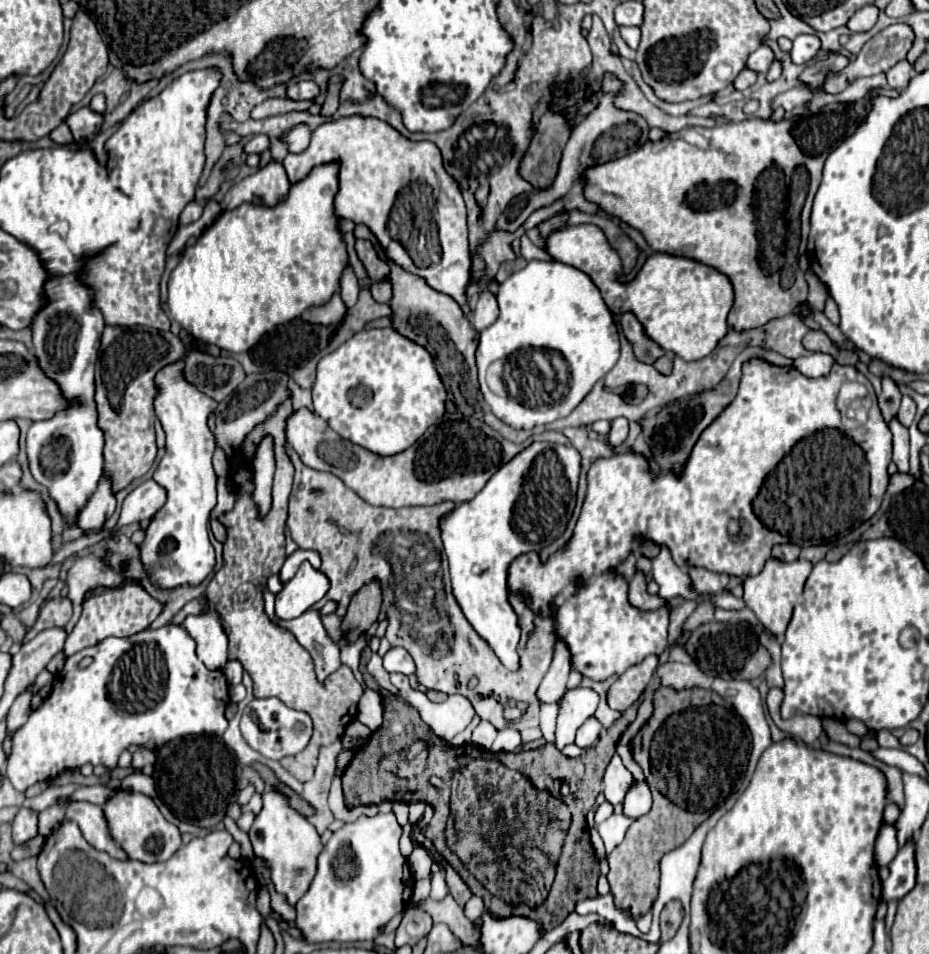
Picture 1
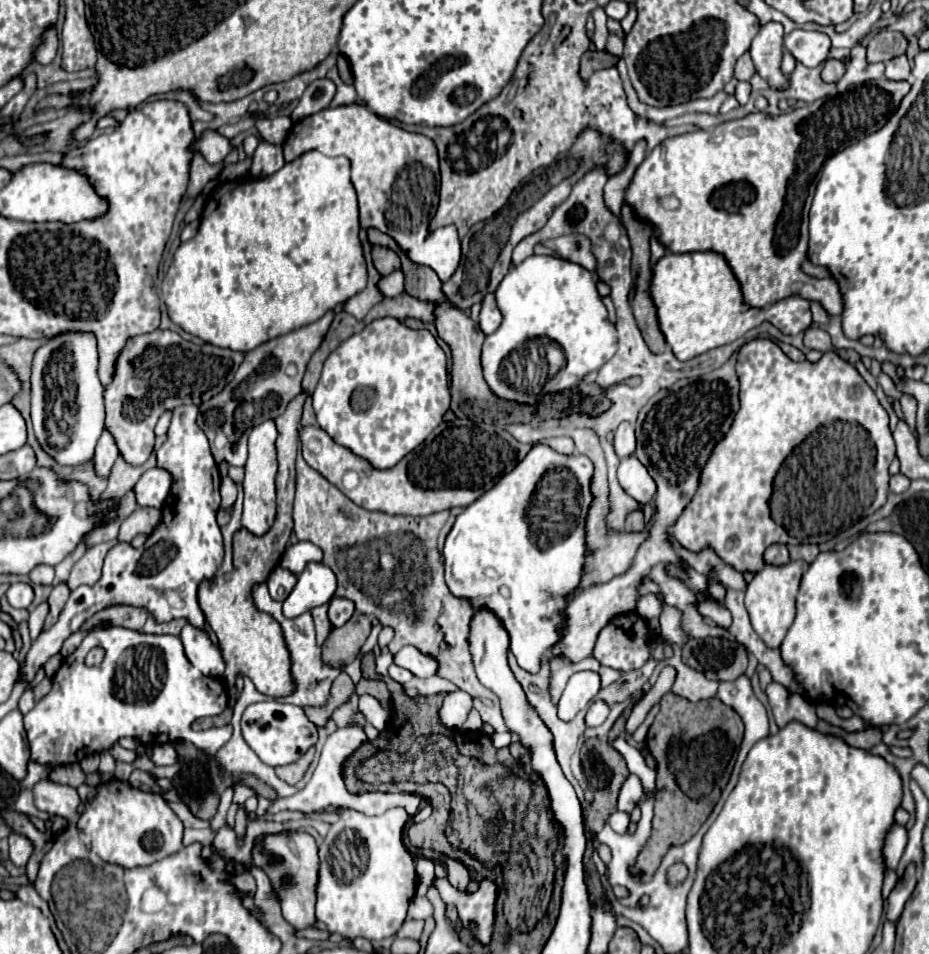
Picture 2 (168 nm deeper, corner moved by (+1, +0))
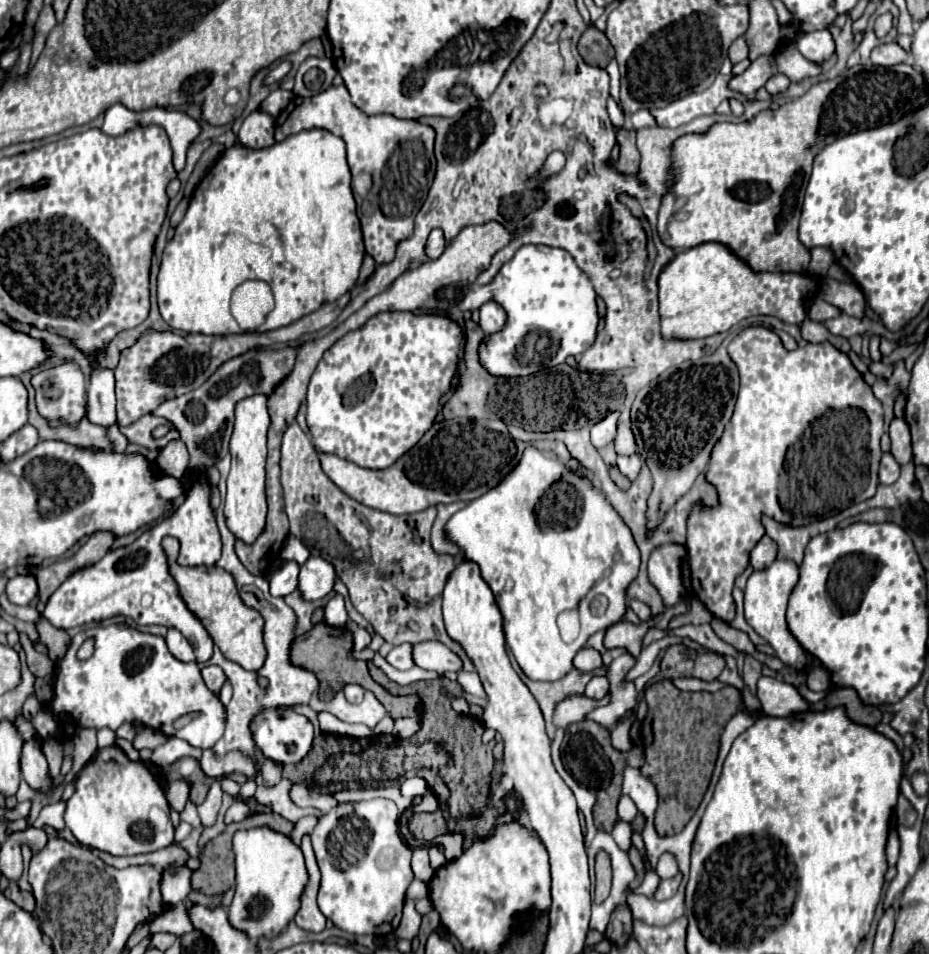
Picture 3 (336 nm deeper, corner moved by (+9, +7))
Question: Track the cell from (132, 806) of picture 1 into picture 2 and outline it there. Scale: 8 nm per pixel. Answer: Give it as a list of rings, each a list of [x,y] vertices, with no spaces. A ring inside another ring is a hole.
[[[110,780],[108,784],[102,784],[102,786],[98,784],[96,796],[90,800],[90,804],[86,806],[86,810],[80,816],[76,826],[84,832],[86,840],[92,844],[92,850],[104,862],[112,862],[112,864],[118,864],[124,868],[154,864],[182,848],[182,830],[184,828],[182,828],[182,822],[178,820],[178,816],[168,808],[168,804],[158,794],[136,790],[128,782],[120,782],[120,780]]]

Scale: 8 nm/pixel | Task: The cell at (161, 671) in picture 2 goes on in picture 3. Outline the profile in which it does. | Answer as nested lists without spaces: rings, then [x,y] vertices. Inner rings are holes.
[[[108,625],[108,627],[90,627],[72,637],[72,643],[58,663],[56,683],[54,683],[54,699],[50,703],[54,713],[66,713],[68,719],[62,721],[66,729],[60,729],[60,739],[68,739],[74,735],[76,727],[110,727],[116,731],[122,723],[140,723],[154,731],[160,731],[168,737],[180,737],[188,741],[192,747],[210,749],[224,735],[224,705],[216,699],[216,695],[204,685],[198,663],[182,663],[178,661],[166,647],[162,637],[140,633],[128,625]],[[86,639],[94,639],[94,655],[88,661],[78,661],[76,651]],[[190,711],[198,711],[200,715],[184,725],[182,729],[174,729],[174,721]]]

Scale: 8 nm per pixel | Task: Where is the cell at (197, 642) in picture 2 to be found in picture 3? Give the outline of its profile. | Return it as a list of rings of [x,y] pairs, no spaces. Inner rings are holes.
[[[170,629],[168,635],[166,635],[166,645],[168,645],[168,651],[180,659],[180,661],[194,661],[194,651],[190,647],[190,643],[184,639],[184,635],[176,629]]]

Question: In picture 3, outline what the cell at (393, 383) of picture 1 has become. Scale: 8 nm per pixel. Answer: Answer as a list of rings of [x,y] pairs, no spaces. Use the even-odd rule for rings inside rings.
[[[378,313],[356,331],[336,341],[318,363],[306,399],[306,421],[314,449],[332,453],[368,469],[386,469],[410,451],[432,427],[440,397],[450,391],[458,371],[462,349],[462,329],[446,315],[432,313]]]

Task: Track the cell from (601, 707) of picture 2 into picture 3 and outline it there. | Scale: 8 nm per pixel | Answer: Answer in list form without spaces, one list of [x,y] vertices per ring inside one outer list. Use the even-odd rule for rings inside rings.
[[[594,675],[594,677],[590,679],[590,683],[586,685],[584,695],[590,697],[590,699],[604,699],[604,697],[608,695],[608,689],[610,689],[608,677],[604,677],[604,675]]]

